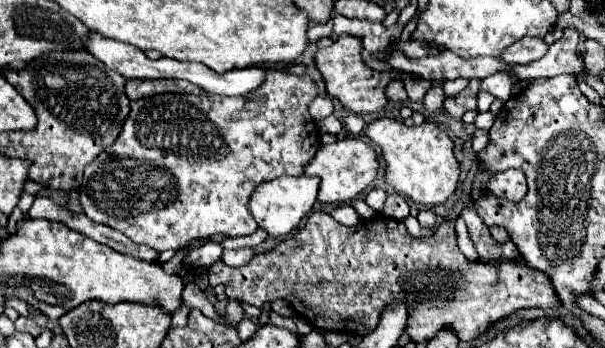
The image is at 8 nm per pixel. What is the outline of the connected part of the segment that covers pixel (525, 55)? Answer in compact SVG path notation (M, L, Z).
M524 37L514 45L510 45L508 49L504 49L504 53L500 53L500 59L508 65L528 65L536 59L542 59L546 51L548 51L548 45L544 43L544 39Z

